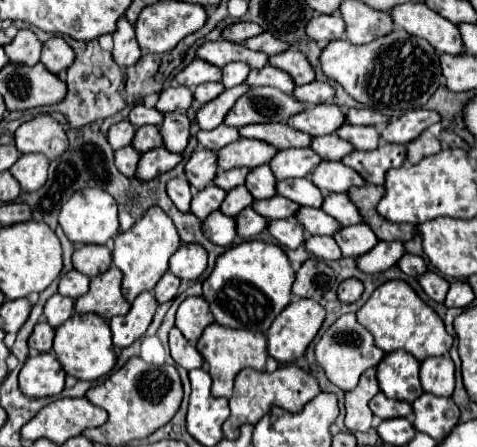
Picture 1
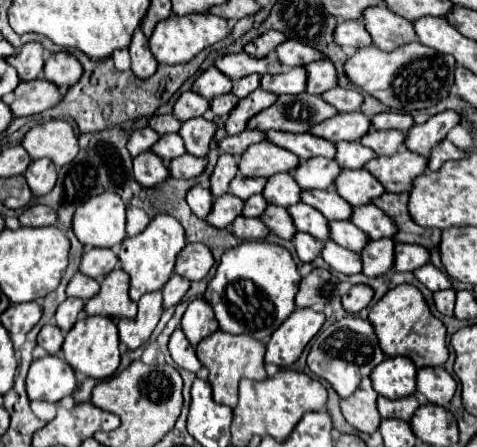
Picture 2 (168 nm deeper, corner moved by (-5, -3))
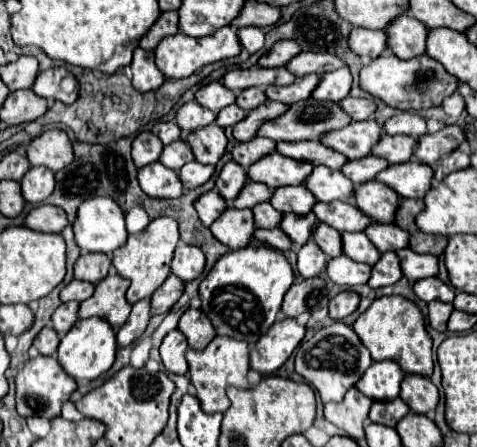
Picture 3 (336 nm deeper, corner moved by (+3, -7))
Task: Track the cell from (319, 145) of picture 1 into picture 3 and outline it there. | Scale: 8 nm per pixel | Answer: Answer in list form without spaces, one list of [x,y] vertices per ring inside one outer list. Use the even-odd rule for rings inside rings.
[[[368,155],[366,159],[352,159],[352,161],[348,161],[348,165],[344,165],[340,171],[348,179],[352,179],[354,185],[358,185],[358,183],[372,181],[376,177],[376,173],[380,173],[386,167],[388,167],[388,161],[386,159]]]

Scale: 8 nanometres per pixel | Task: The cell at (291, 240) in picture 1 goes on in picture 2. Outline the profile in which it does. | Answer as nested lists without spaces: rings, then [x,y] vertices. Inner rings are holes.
[[[296,233],[294,247],[296,247],[298,257],[300,257],[304,263],[312,263],[312,261],[320,255],[324,243],[322,243],[320,239],[308,235],[308,233]]]

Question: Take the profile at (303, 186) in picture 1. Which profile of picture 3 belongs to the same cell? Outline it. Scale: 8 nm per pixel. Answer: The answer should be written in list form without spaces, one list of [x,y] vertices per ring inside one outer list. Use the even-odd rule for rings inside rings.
[[[318,201],[316,207],[312,207],[312,213],[324,221],[326,225],[334,227],[336,231],[364,231],[372,219],[368,219],[360,209],[356,209],[352,203],[334,201],[334,203],[322,203]]]

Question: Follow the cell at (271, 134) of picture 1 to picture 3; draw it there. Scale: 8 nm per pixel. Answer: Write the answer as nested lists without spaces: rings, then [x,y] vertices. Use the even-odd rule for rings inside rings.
[[[300,141],[300,143],[276,143],[276,151],[296,159],[296,161],[308,161],[312,165],[326,165],[330,169],[340,169],[348,159],[332,151],[330,147],[322,145],[320,141]]]

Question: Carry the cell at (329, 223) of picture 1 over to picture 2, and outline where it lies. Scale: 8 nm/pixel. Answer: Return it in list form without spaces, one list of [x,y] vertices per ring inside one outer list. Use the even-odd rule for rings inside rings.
[[[330,221],[330,235],[332,235],[332,241],[336,241],[338,245],[342,245],[354,253],[360,253],[370,241],[370,237],[362,229],[358,229],[352,221],[348,221],[348,223]]]

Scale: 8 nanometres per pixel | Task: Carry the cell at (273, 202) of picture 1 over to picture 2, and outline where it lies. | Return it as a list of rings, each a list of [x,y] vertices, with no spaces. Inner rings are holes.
[[[296,203],[296,207],[290,207],[288,211],[292,211],[292,219],[294,219],[298,231],[310,233],[320,241],[330,239],[328,219],[320,211],[316,211],[314,207],[310,207],[306,203]]]

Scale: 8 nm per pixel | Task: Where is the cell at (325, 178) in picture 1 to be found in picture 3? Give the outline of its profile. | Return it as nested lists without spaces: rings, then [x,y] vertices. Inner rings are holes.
[[[368,181],[356,185],[356,195],[352,197],[352,203],[360,207],[360,211],[364,211],[372,221],[392,223],[398,207],[398,195],[378,181]]]

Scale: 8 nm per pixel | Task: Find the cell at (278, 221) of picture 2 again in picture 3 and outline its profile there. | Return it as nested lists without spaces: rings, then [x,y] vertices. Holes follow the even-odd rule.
[[[314,213],[308,215],[284,215],[284,219],[280,221],[280,229],[292,239],[294,247],[302,247],[310,237],[312,237],[312,229],[318,223],[318,219],[314,217]]]

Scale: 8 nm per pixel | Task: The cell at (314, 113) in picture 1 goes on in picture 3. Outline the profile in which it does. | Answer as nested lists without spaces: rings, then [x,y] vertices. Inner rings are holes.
[[[364,119],[352,121],[340,131],[330,131],[324,135],[324,139],[320,139],[320,143],[328,145],[334,151],[340,151],[348,159],[362,159],[370,155],[370,149],[380,139],[380,135],[382,125],[376,119]]]

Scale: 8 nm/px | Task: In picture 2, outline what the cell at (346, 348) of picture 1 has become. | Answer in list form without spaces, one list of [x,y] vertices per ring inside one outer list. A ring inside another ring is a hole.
[[[348,315],[332,323],[328,329],[316,333],[316,337],[312,339],[306,365],[316,377],[326,379],[334,387],[334,391],[344,399],[344,397],[350,397],[356,391],[360,379],[368,377],[372,369],[382,361],[384,361],[384,353],[378,345],[378,337],[370,321]]]

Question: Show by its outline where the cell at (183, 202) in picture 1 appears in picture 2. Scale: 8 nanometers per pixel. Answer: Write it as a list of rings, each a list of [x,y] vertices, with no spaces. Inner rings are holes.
[[[196,185],[192,187],[192,191],[188,191],[186,195],[186,201],[192,209],[192,213],[200,219],[206,219],[208,213],[212,211],[212,203],[214,203],[214,197],[212,197],[212,191],[210,189],[204,189],[202,185]]]

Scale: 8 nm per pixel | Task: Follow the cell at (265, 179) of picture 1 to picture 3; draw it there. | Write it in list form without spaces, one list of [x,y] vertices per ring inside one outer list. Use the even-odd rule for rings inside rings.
[[[300,185],[300,187],[278,187],[276,191],[272,191],[272,199],[270,199],[270,205],[276,207],[276,211],[296,213],[296,215],[310,213],[314,203],[316,203],[316,199],[312,197],[312,193],[304,185]]]

